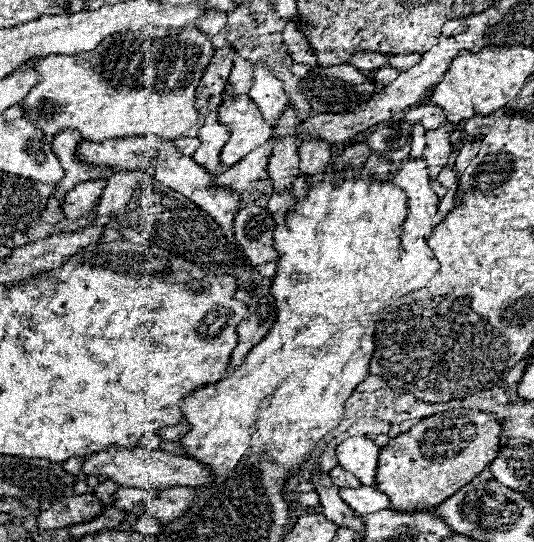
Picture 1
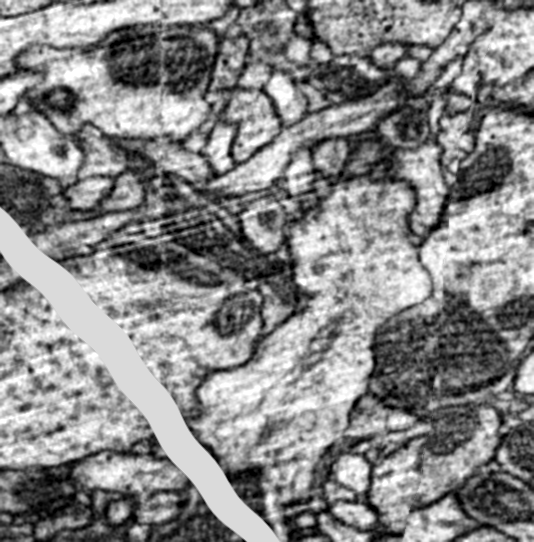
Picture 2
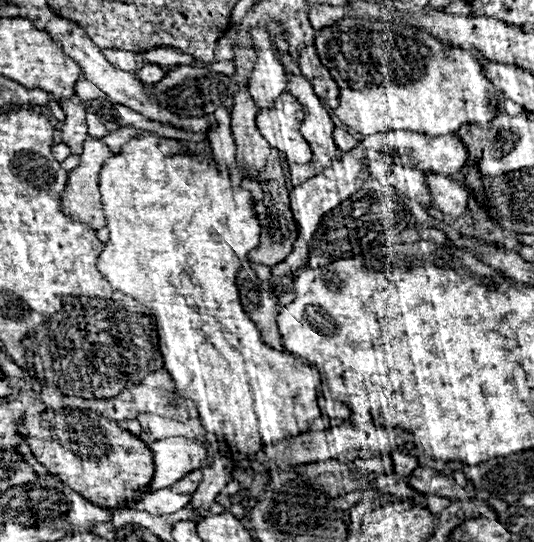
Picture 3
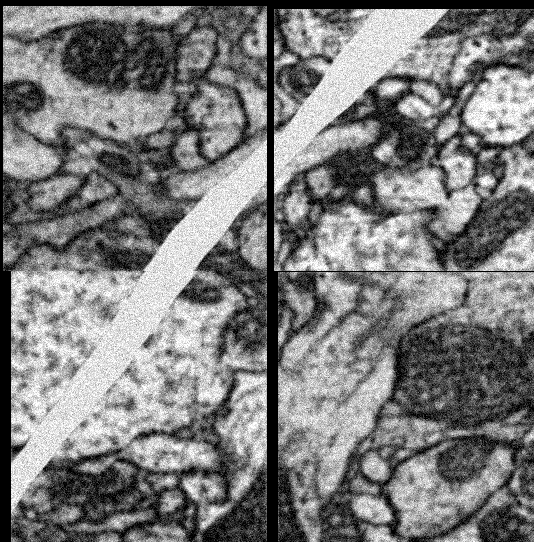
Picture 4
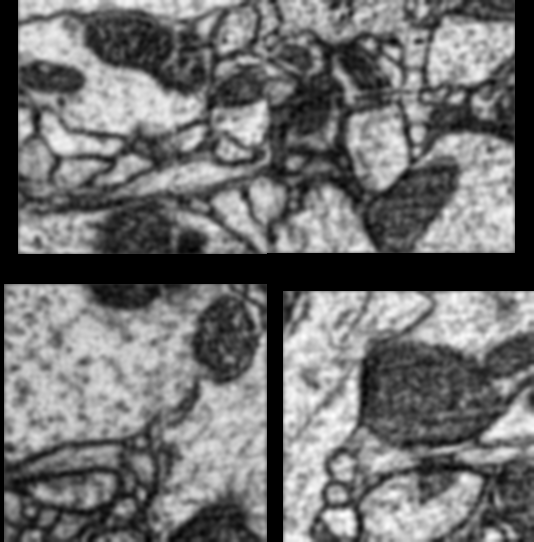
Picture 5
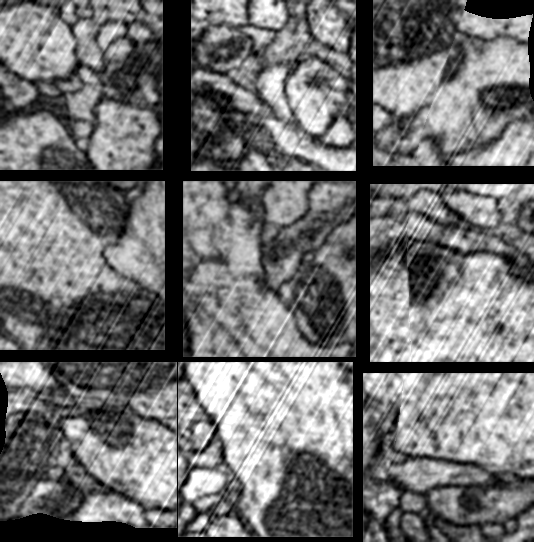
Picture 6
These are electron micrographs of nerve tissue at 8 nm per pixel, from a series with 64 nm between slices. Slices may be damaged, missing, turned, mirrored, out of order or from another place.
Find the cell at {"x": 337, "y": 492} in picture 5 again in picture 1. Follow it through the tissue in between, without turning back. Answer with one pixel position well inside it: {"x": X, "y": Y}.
{"x": 341, "y": 478}

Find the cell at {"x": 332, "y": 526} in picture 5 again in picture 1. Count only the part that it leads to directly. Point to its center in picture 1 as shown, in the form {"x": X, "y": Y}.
{"x": 366, "y": 500}

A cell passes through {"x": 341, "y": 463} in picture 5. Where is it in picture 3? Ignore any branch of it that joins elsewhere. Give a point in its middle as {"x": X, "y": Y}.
{"x": 173, "y": 458}

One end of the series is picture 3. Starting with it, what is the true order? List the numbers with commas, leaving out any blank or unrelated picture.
3, 1, 2, 4, 6, 5

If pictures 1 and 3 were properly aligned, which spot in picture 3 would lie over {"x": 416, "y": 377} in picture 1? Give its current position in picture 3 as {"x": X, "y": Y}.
{"x": 116, "y": 378}

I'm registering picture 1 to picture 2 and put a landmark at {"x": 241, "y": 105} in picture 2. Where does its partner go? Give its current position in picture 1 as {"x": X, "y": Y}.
{"x": 228, "y": 112}

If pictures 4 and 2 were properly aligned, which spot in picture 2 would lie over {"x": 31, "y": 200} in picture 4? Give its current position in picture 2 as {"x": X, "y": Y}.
{"x": 59, "y": 200}

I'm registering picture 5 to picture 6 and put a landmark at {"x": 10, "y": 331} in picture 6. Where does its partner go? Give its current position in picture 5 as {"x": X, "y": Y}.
{"x": 528, "y": 378}

